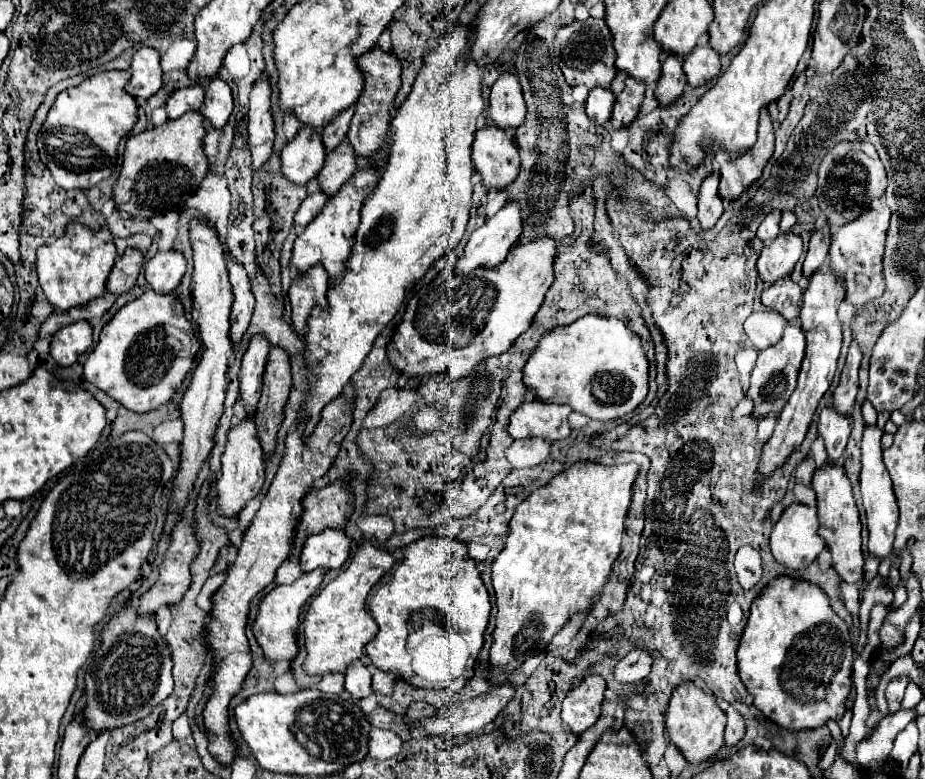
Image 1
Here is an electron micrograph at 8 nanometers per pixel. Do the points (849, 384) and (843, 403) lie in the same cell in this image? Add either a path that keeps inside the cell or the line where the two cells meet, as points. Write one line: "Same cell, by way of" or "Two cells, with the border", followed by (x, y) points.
Same cell, by way of (851, 396)

